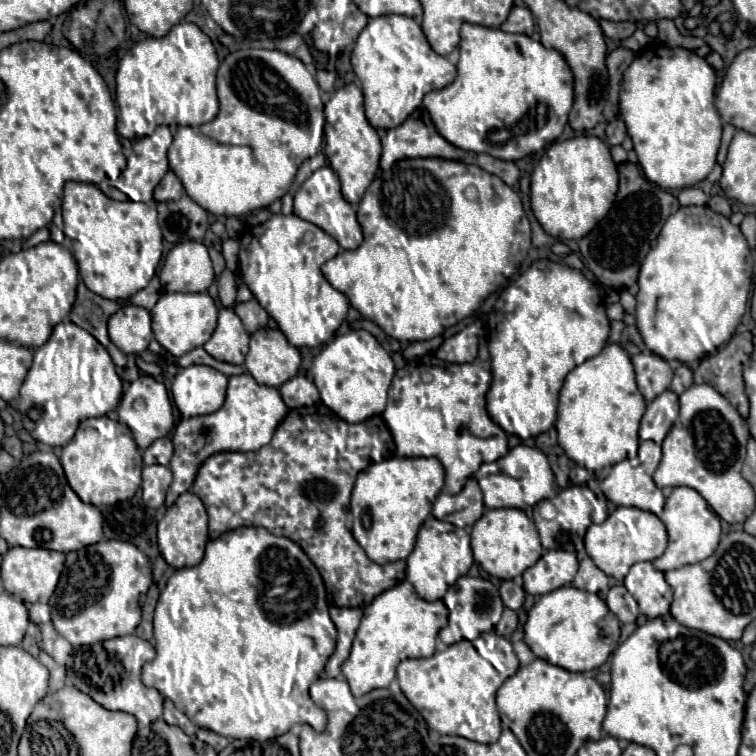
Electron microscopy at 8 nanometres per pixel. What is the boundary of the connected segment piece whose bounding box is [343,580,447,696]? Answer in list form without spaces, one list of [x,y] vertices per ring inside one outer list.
[[[411,582],[381,592],[365,610],[363,620],[353,640],[343,674],[351,686],[353,696],[363,696],[375,688],[389,688],[395,678],[395,668],[405,658],[429,658],[435,654],[435,642],[441,628],[447,626],[447,608],[441,600],[427,602],[415,594]]]

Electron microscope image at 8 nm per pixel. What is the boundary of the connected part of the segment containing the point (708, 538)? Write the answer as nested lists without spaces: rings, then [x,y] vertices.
[[[673,488],[669,498],[665,500],[662,514],[659,516],[669,534],[669,546],[659,556],[653,566],[661,572],[681,568],[685,564],[695,564],[713,554],[713,548],[717,548],[721,538],[721,520],[719,516],[709,508],[709,504],[693,490],[693,488]]]

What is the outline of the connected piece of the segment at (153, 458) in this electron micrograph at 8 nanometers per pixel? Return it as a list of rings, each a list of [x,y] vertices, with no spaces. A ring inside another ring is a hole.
[[[169,438],[155,440],[147,450],[143,450],[145,464],[163,464],[163,466],[169,466],[171,456],[173,456],[173,442]]]

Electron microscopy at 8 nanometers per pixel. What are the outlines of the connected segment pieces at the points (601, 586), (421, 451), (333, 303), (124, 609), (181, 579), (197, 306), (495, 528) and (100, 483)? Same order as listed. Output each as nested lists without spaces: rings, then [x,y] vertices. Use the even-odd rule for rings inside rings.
[[[585,558],[579,564],[579,572],[573,580],[573,586],[587,590],[587,592],[607,592],[609,590],[609,578],[593,564],[591,558]]]
[[[407,364],[395,372],[389,388],[389,402],[383,412],[383,419],[397,446],[398,457],[435,457],[441,460],[445,469],[444,491],[449,494],[461,492],[467,478],[471,478],[481,464],[495,462],[509,452],[507,434],[497,426],[485,410],[485,394],[491,386],[491,372],[483,370],[479,364],[445,364],[445,366],[425,366]]]
[[[275,214],[267,222],[251,228],[241,240],[239,266],[245,284],[251,288],[259,304],[275,318],[289,344],[297,348],[327,342],[337,332],[349,310],[347,298],[327,284],[325,276],[321,274],[321,266],[337,252],[337,240],[325,234],[319,226],[305,222],[295,214]],[[307,232],[313,234],[311,242],[299,244]]]
[[[101,540],[89,548],[69,552],[57,590],[49,600],[55,630],[73,646],[133,634],[141,622],[141,600],[145,600],[151,584],[149,558],[129,542]]]
[[[235,528],[207,542],[205,558],[199,566],[175,570],[155,608],[153,626],[157,656],[143,668],[145,686],[153,686],[165,698],[173,700],[173,704],[199,728],[207,728],[231,740],[265,742],[289,732],[293,724],[309,724],[315,732],[323,732],[327,726],[325,710],[309,696],[309,686],[323,672],[337,639],[322,590],[324,583],[321,584],[319,578],[312,582],[316,589],[321,589],[313,604],[313,620],[281,620],[281,624],[277,624],[265,616],[257,602],[255,584],[259,582],[257,560],[261,552],[263,546],[259,544],[257,528]]]
[[[165,292],[151,310],[153,334],[159,344],[173,356],[183,356],[197,346],[203,346],[217,328],[219,308],[207,292]]]
[[[517,508],[487,510],[473,524],[471,548],[473,548],[475,560],[481,564],[481,568],[501,580],[509,580],[509,578],[523,574],[543,554],[543,546],[539,542],[539,534],[535,530],[535,524],[527,518],[527,514],[523,510],[517,510]]]
[[[107,416],[83,420],[73,436],[73,440],[61,450],[61,466],[65,470],[69,486],[75,494],[93,506],[114,506],[121,500],[133,498],[141,486],[143,460],[137,450],[135,440],[129,436],[125,424],[109,420]]]

